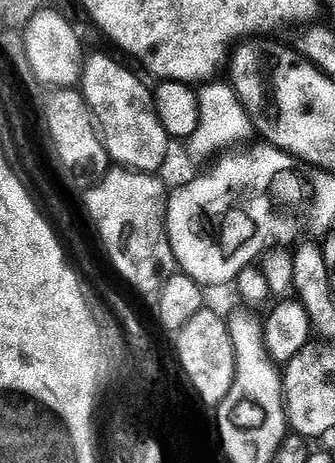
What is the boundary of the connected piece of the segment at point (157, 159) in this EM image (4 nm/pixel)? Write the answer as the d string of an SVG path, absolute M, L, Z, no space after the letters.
M92 53L85 59L84 73L81 76L81 93L91 109L93 119L96 121L102 135L109 157L121 167L132 171L159 173L166 158L166 152L171 141L165 127L156 114L155 97L149 88L132 72L118 64L106 54Z

